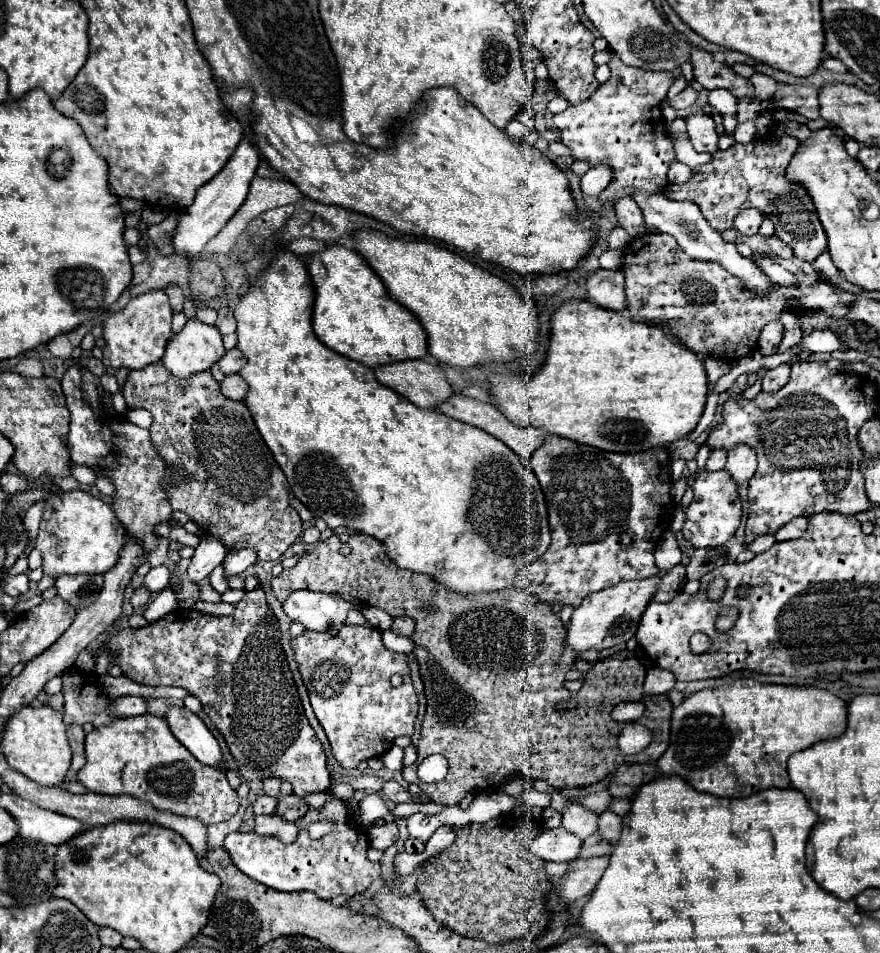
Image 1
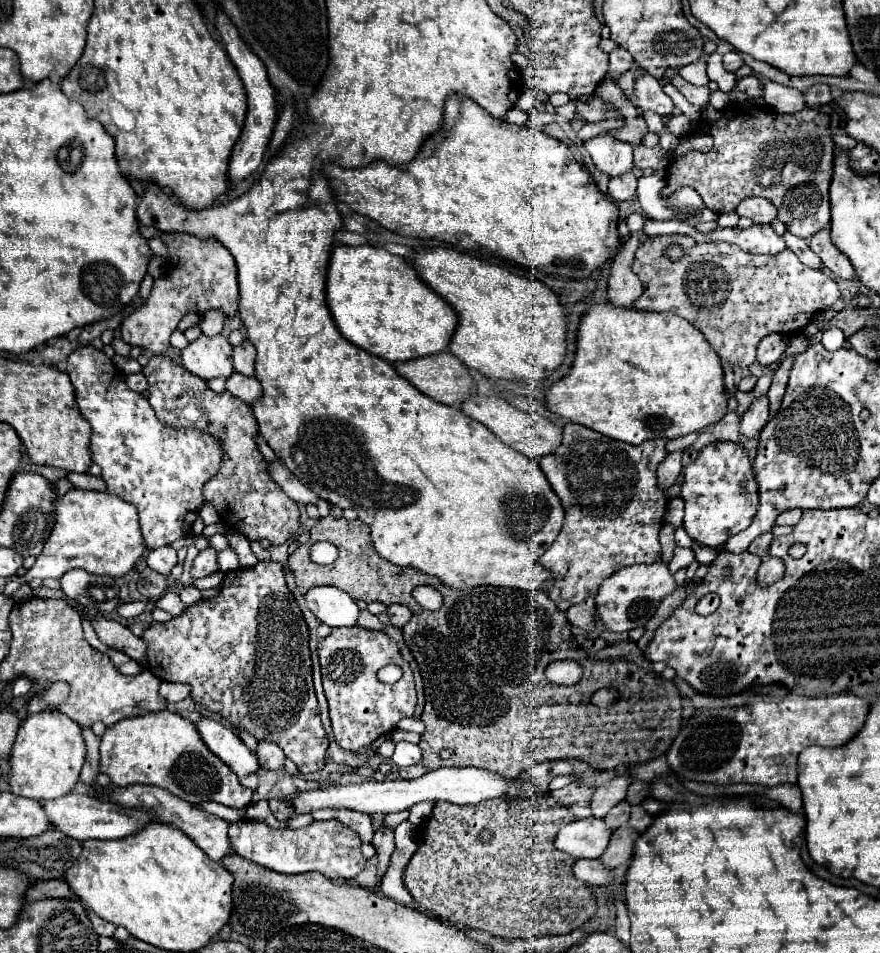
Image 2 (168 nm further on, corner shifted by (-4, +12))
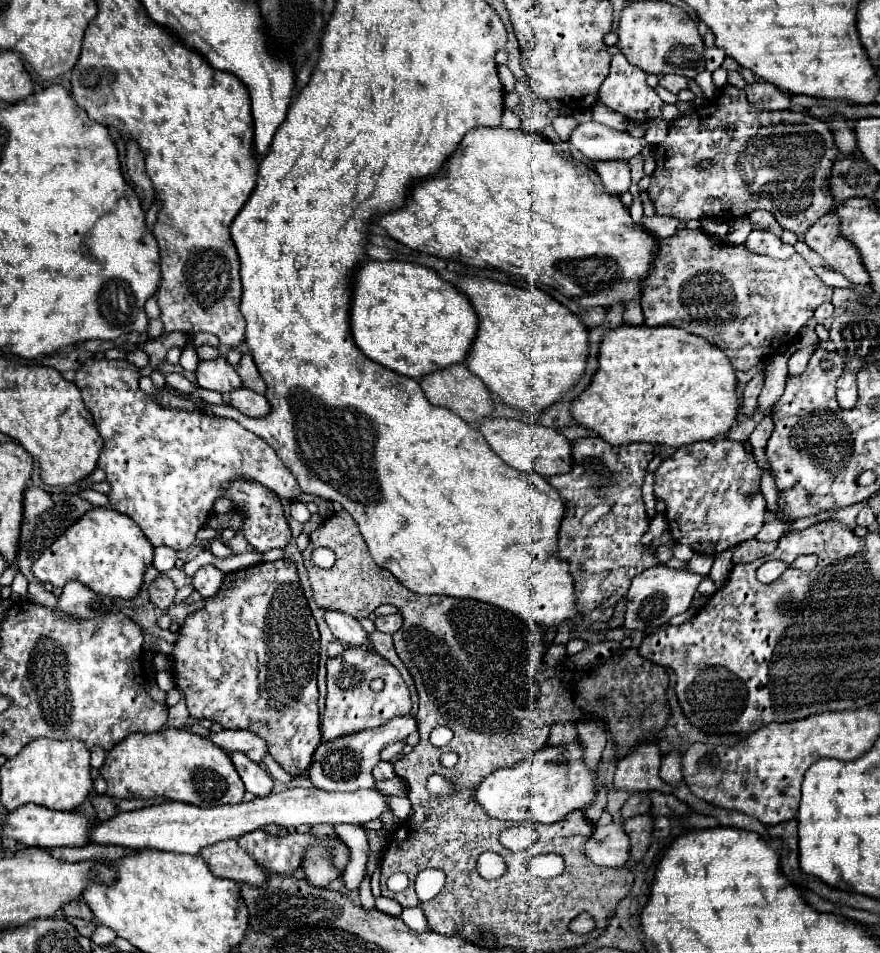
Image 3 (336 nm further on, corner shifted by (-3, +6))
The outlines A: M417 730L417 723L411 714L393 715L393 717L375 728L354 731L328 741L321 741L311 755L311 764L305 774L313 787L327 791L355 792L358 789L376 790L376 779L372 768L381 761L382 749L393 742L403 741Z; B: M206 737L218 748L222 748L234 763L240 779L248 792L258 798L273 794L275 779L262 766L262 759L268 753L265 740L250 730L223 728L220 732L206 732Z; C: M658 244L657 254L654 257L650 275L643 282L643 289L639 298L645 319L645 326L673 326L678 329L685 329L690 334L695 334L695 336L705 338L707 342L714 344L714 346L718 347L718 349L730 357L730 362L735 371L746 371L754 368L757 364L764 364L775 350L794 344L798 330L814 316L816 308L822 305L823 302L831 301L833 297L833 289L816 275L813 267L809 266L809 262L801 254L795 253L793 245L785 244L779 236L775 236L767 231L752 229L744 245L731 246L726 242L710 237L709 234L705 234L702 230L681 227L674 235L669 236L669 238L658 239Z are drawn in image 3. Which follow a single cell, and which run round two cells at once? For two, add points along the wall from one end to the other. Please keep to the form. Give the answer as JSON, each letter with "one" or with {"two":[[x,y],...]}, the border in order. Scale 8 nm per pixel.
{"A":"one","B":{"two":[[229,753],[241,752],[261,764]]},"C":{"two":[[742,245],[748,250],[777,258],[786,258],[794,253]]}}

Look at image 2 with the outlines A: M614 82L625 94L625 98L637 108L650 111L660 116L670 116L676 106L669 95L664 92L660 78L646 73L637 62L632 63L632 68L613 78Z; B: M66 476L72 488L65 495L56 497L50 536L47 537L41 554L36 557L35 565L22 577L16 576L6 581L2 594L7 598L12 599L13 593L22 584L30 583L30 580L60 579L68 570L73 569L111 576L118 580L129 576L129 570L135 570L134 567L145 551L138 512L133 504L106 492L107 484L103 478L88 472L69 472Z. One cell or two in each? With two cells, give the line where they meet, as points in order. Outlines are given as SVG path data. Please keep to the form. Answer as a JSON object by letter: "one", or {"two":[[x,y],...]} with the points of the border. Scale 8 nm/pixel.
{"A":{"two":[[645,73],[642,72],[635,79],[634,93],[630,99]]},"B":{"two":[[72,487],[89,489],[105,491]]}}

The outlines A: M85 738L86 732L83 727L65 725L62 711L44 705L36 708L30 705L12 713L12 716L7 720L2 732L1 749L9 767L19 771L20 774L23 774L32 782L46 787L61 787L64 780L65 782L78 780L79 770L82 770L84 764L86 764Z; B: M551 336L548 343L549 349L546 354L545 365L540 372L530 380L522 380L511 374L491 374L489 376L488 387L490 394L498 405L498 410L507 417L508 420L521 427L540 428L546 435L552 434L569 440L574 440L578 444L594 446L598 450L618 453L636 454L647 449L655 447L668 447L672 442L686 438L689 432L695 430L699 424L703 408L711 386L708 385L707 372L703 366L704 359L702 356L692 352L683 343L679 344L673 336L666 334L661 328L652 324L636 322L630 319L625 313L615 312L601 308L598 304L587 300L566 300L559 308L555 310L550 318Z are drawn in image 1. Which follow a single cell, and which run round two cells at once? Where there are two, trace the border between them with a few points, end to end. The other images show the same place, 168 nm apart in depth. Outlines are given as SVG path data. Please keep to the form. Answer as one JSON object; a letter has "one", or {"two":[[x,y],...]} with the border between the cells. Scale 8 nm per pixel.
{"A":{"two":[[68,726],[66,736],[71,760],[64,775],[65,779]]},"B":"one"}

